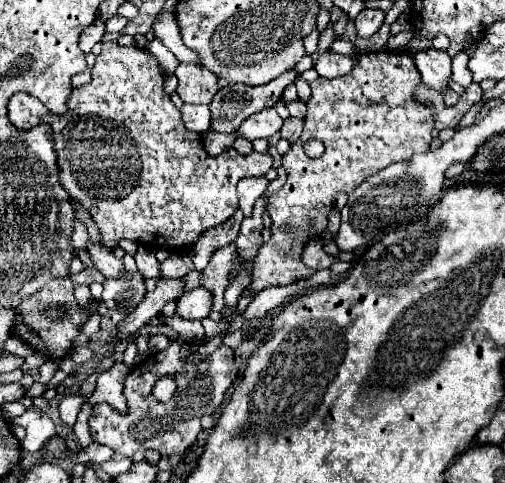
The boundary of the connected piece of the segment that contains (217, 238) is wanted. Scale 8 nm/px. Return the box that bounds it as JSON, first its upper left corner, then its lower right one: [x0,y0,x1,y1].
[192,210,244,270]

